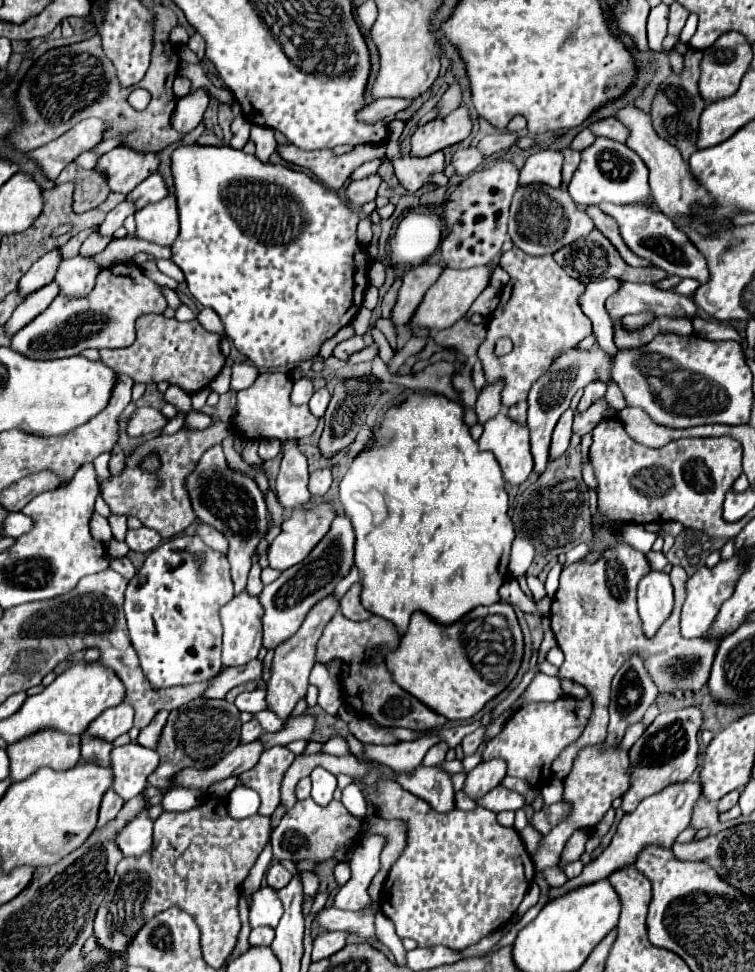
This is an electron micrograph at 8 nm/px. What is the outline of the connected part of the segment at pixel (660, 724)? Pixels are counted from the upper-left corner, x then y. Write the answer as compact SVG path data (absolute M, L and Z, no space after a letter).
M686 707L676 711L662 711L644 731L644 735L632 745L630 761L632 761L632 785L622 797L624 813L630 813L638 807L638 803L670 783L686 781L694 769L698 767L698 731L702 725L702 711L698 707Z

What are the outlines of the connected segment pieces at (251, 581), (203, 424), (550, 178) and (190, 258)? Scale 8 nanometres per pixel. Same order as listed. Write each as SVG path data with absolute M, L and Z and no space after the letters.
M254 563L252 569L250 569L250 577L248 577L248 587L246 587L246 591L248 591L250 595L260 595L262 587L264 587L264 585L262 585L262 581L260 581L260 565Z
M192 410L186 417L186 421L184 421L184 427L194 429L194 431L202 431L202 429L206 429L210 425L210 421L212 421L210 415L204 415L202 412Z
M544 149L526 159L524 169L520 171L520 185L526 183L550 183L550 187L560 187L562 171L562 153Z
M180 145L172 153L172 173L174 173L178 213L180 213L180 235L172 243L172 261L182 269L192 297L202 307L210 307L220 315L224 329L226 329L226 337L256 367L274 369L274 367L282 367L288 363L302 363L302 361L314 359L322 343L332 339L342 327L346 327L356 317L356 313L348 313L348 309L354 305L354 293L360 287L358 301L362 301L362 295L368 287L366 273L368 273L368 263L370 263L370 251L366 247L360 247L356 239L356 225L360 221L360 213L354 211L348 203L344 203L332 189L310 179L306 173L294 171L284 165L262 163L256 155L246 155L244 151L238 151L232 147Z

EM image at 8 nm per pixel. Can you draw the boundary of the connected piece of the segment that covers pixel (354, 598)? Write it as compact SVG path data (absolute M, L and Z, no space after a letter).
M354 583L348 589L348 593L340 599L340 611L350 621L364 621L370 617L370 613L360 603L360 589L362 589L362 583Z

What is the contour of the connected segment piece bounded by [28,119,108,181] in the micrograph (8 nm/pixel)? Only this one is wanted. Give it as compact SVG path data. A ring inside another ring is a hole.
M84 119L66 131L62 137L42 145L40 149L30 151L28 155L36 159L48 179L56 179L60 171L74 161L80 153L92 149L102 141L102 133L106 133L108 125L102 119Z

